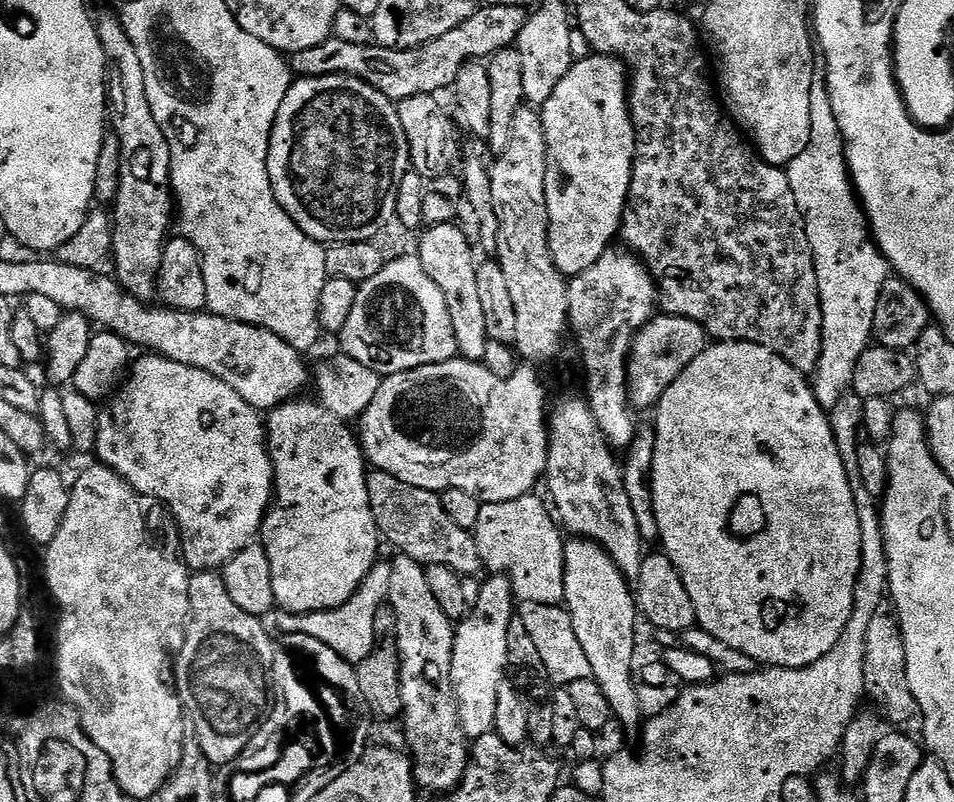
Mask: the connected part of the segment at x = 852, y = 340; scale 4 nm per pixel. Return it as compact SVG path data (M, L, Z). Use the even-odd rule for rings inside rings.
M813 103L812 130L819 135L809 144L807 154L798 161L798 167L808 172L804 173L806 179L814 186L810 186L810 196L799 196L796 206L802 213L802 222L812 222L810 226L804 226L804 233L808 235L812 256L816 259L824 319L824 349L820 351L820 363L814 373L814 391L816 401L830 410L844 399L853 383L857 365L873 343L874 320L884 283L890 278L890 265L875 239L866 238L864 234L870 225L862 224L862 217L866 214L858 214L862 206L854 206L852 202L858 193L847 168L844 146L838 146L840 127L832 113L831 103L823 103ZM830 130L835 131L836 140L830 138Z

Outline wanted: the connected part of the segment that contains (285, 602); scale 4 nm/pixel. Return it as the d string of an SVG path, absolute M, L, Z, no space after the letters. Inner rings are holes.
M341 358L341 360L332 360L329 364L324 364L320 368L320 373L315 373L314 384L316 380L316 392L320 395L320 400L304 400L305 398L296 398L287 404L281 404L280 407L271 409L266 416L266 435L268 446L271 449L270 455L273 465L276 469L276 486L274 489L274 507L264 518L264 527L262 529L262 547L268 553L270 558L270 574L274 582L274 598L281 609L288 612L331 612L333 608L340 608L348 601L364 583L365 578L372 573L372 567L378 563L376 556L380 552L382 537L380 528L376 524L376 519L372 513L372 503L368 493L368 474L366 467L366 457L361 441L344 425L344 420L356 420L360 415L367 413L375 404L377 396L382 392L382 377L374 370L362 366L362 362Z

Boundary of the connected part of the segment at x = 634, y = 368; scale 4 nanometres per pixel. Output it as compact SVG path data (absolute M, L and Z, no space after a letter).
M667 314L653 320L639 337L638 351L630 364L631 403L637 409L659 405L666 389L709 347L709 334L698 322Z

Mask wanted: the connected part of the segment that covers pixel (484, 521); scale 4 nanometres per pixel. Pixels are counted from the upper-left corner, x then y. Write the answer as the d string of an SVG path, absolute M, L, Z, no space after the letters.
M529 494L522 498L514 498L510 502L483 505L478 516L478 526L474 530L476 545L481 565L487 571L489 568L489 573L503 574L511 578L514 581L515 595L521 601L560 606L565 603L564 545L566 540L565 537L560 537L561 529L545 497L536 495Z

